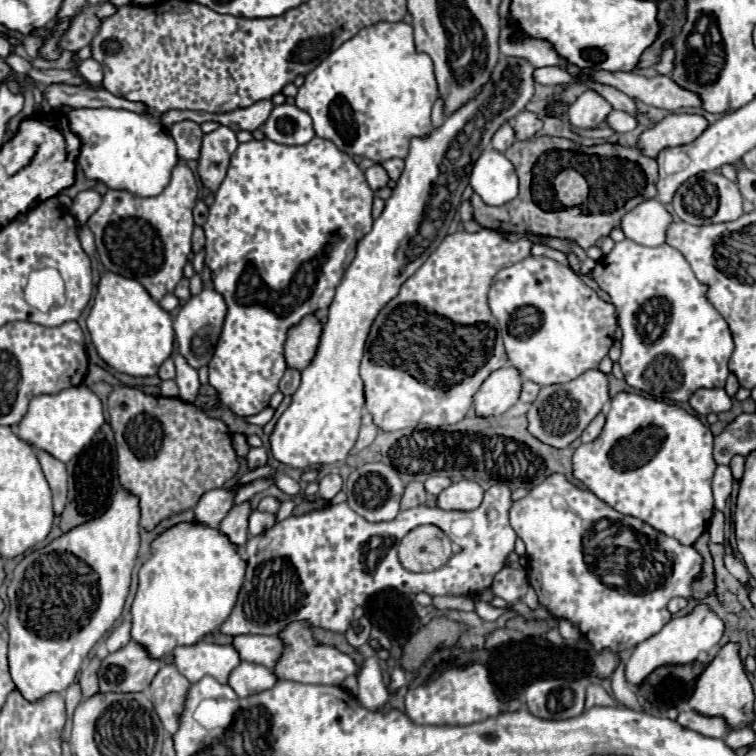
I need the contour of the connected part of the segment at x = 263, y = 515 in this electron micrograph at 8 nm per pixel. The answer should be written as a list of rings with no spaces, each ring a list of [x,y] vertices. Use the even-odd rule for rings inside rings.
[[[255,510],[255,512],[251,512],[251,518],[249,518],[249,534],[257,536],[257,534],[269,530],[273,524],[275,524],[275,514]]]

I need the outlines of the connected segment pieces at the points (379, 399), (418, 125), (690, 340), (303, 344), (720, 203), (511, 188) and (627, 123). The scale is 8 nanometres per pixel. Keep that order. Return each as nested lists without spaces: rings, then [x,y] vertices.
[[[487,228],[477,234],[469,234],[465,230],[447,234],[425,264],[403,282],[399,294],[381,308],[367,336],[361,360],[365,408],[381,432],[415,428],[417,424],[445,428],[467,416],[473,406],[473,396],[485,378],[507,364],[499,324],[487,304],[489,286],[499,270],[529,258],[531,246],[533,242],[527,236],[509,242],[499,232]]]
[[[381,22],[363,28],[309,72],[295,96],[295,104],[313,118],[317,136],[331,140],[339,150],[351,156],[365,156],[381,164],[389,158],[405,158],[411,138],[427,138],[431,134],[431,108],[437,96],[433,62],[429,56],[417,54],[413,28],[405,22]]]
[[[625,238],[597,262],[591,276],[611,296],[611,302],[619,310],[623,332],[619,364],[629,386],[653,398],[665,398],[671,402],[687,402],[699,388],[725,386],[725,380],[729,376],[727,362],[733,352],[729,326],[713,308],[713,304],[705,300],[705,286],[695,278],[691,266],[675,248],[669,244],[649,248]]]
[[[305,316],[301,322],[289,328],[285,340],[285,360],[289,368],[303,370],[317,352],[323,324],[313,316]]]
[[[701,172],[683,182],[673,196],[675,214],[687,224],[715,224],[715,222],[731,222],[743,214],[741,208],[741,192],[735,182],[727,180],[721,172]]]
[[[487,148],[473,166],[471,186],[485,204],[501,206],[517,196],[517,174],[503,152]]]
[[[611,110],[605,122],[615,132],[629,132],[629,130],[633,130],[637,126],[637,120],[633,116],[629,116],[627,112],[619,112],[619,110]]]

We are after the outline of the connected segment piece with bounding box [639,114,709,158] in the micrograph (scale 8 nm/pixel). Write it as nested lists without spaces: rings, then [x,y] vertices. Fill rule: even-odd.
[[[669,114],[649,130],[645,130],[639,138],[639,148],[647,156],[657,156],[667,146],[683,146],[693,142],[709,122],[701,114]]]

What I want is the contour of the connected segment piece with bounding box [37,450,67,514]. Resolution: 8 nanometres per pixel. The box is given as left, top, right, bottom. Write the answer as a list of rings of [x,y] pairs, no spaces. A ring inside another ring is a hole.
[[[37,450],[37,458],[39,458],[39,464],[45,472],[45,478],[51,486],[51,492],[53,492],[53,508],[55,508],[55,514],[61,514],[63,512],[63,506],[65,506],[65,500],[67,500],[67,472],[65,472],[65,464],[59,462],[57,458],[53,458],[51,454],[47,454],[45,450]]]

